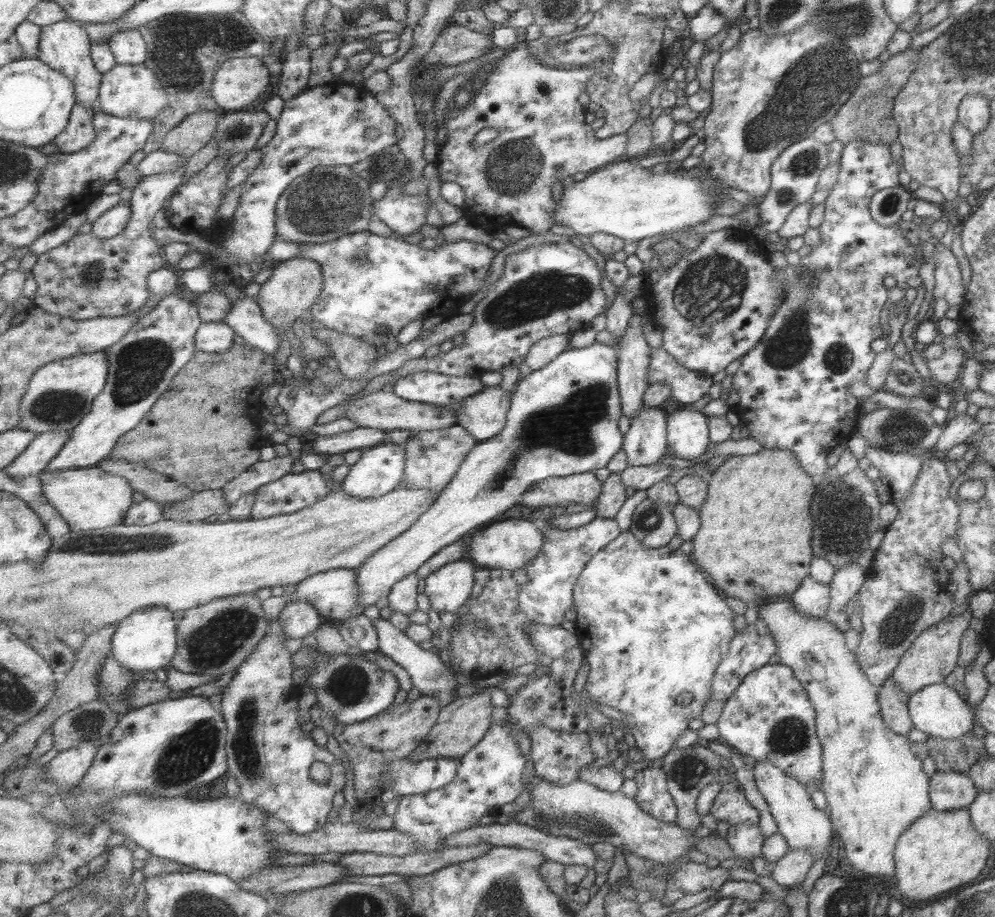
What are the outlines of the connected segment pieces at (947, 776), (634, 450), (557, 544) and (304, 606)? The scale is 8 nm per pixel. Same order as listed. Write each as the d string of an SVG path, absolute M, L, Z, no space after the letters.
M937 770L929 777L931 805L940 812L968 808L979 790L970 776L962 772Z
M642 406L642 410L631 419L630 429L624 438L624 452L630 466L660 463L666 457L667 409L663 407Z
M597 516L580 528L564 530L550 523L544 524L541 529L548 541L544 543L540 556L528 563L530 581L521 584L520 604L534 623L560 626L567 621L566 614L572 608L576 609L575 588L580 581L580 573L596 553L619 536L620 528L614 518Z
M300 598L283 609L280 619L290 638L304 638L315 634L324 625L327 617L312 602Z

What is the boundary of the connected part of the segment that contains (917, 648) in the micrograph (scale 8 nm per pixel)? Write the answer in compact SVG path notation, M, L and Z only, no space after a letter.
M966 609L960 615L949 615L938 624L928 627L921 632L902 655L900 662L891 674L894 685L910 696L926 686L943 683L947 676L957 667L962 644L962 633L970 626L973 617L971 609Z

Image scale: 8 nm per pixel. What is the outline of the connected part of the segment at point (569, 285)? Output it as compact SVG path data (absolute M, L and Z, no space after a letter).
M571 242L540 244L521 252L512 253L507 257L502 278L476 306L474 311L476 323L466 333L466 340L462 346L454 348L452 352L442 352L432 359L425 355L408 361L400 371L396 371L396 375L384 388L394 390L400 378L406 378L422 370L432 370L432 372L452 376L482 376L483 371L494 370L502 372L508 366L518 366L526 361L539 341L557 335L567 335L572 338L580 329L590 326L596 316L606 312L604 310L606 294L600 286L602 274L596 266L594 260L584 250L580 250L576 244Z

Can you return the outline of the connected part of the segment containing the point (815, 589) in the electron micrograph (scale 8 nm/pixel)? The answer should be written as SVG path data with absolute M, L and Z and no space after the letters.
M808 576L790 595L794 608L808 618L825 618L830 605L830 584L820 584Z

